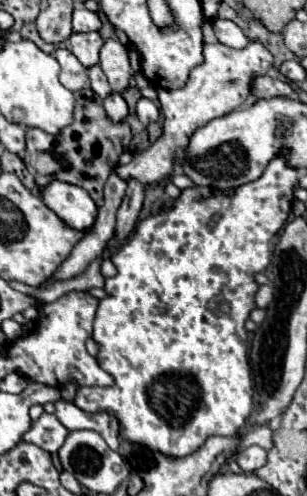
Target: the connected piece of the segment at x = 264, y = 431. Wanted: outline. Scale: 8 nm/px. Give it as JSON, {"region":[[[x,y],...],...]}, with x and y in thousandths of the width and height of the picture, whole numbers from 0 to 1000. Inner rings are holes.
{"region":[[[831,859],[831,863],[818,863],[818,871],[785,887],[785,895],[779,895],[772,907],[792,907],[792,903],[805,903],[805,899],[818,899],[818,895],[837,895],[837,899],[876,907],[876,903],[889,899],[883,875],[889,875],[889,871],[883,871],[876,859]]]}

